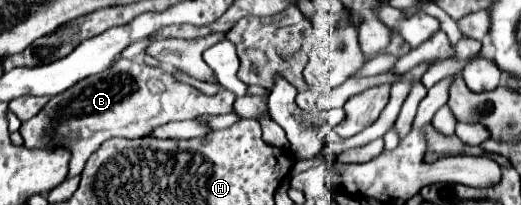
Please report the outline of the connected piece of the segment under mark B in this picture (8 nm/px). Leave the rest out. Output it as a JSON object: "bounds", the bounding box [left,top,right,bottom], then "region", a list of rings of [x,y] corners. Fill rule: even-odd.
{"bounds":[19,59,235,177],"region":[[[117,59],[107,71],[85,77],[83,81],[79,81],[77,85],[73,85],[61,95],[51,97],[49,107],[41,109],[35,117],[25,121],[19,133],[25,139],[25,147],[29,149],[43,149],[47,145],[49,147],[67,145],[71,151],[67,177],[79,175],[89,155],[97,151],[105,139],[111,137],[135,139],[147,135],[153,127],[165,125],[169,121],[195,119],[197,115],[203,113],[211,113],[211,115],[231,113],[235,101],[233,93],[229,93],[227,89],[209,97],[191,85],[179,83],[169,71],[161,67],[149,67],[145,63],[137,63],[131,59]],[[63,107],[65,107],[65,117],[63,117]],[[39,123],[45,123],[45,133],[39,133]]]}

